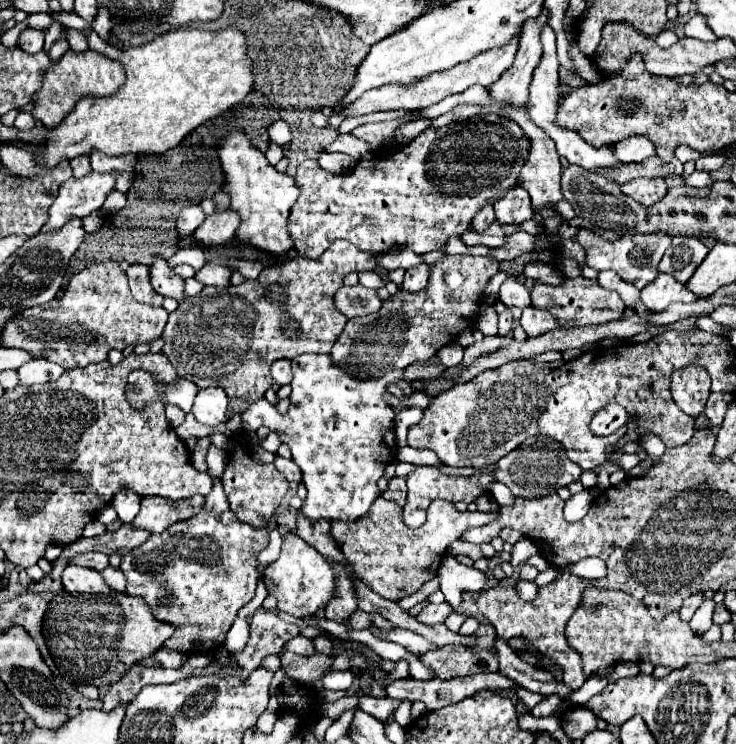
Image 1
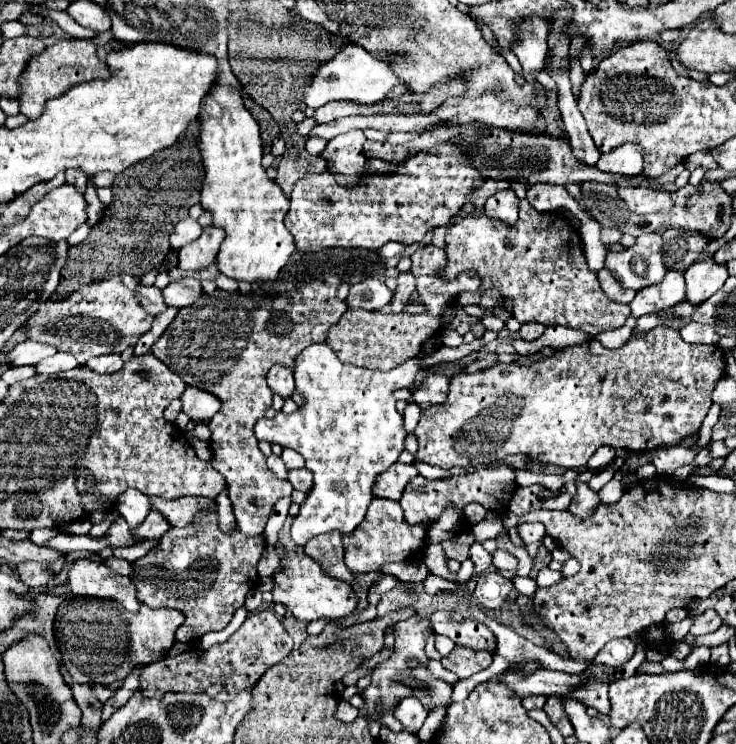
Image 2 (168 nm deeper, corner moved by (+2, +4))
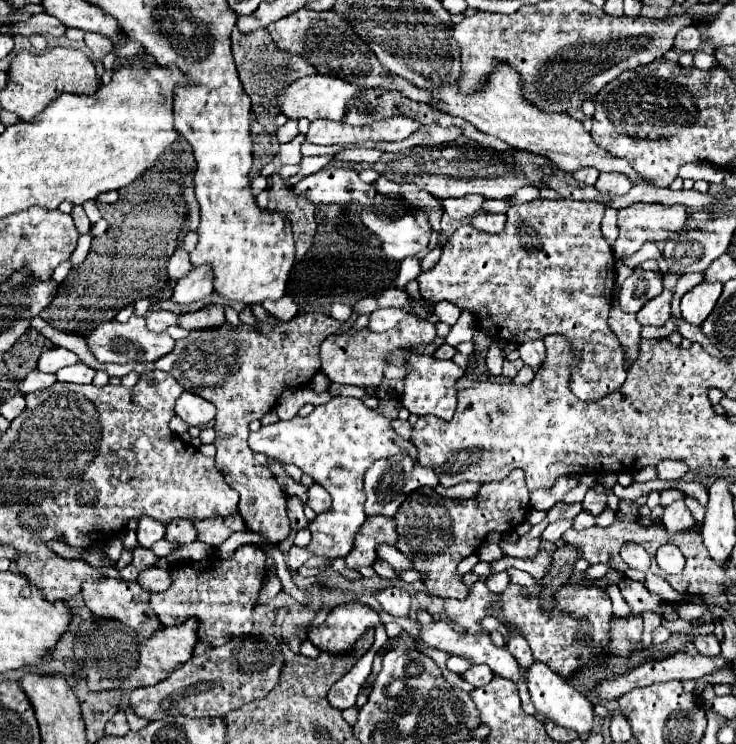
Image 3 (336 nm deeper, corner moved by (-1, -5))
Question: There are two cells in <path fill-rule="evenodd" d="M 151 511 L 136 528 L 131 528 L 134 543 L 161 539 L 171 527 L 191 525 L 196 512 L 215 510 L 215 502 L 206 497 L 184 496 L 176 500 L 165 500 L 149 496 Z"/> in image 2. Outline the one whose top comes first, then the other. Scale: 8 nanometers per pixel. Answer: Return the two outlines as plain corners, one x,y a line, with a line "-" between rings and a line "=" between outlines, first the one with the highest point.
149,496
151,510
161,513
171,527
191,525
196,512
215,510
215,502
206,497
184,496
176,500
165,500
157,496
=
151,510
140,525
131,528
131,534
135,536
134,543
144,543
144,541
152,541
152,539
161,539
170,528
168,521
161,513

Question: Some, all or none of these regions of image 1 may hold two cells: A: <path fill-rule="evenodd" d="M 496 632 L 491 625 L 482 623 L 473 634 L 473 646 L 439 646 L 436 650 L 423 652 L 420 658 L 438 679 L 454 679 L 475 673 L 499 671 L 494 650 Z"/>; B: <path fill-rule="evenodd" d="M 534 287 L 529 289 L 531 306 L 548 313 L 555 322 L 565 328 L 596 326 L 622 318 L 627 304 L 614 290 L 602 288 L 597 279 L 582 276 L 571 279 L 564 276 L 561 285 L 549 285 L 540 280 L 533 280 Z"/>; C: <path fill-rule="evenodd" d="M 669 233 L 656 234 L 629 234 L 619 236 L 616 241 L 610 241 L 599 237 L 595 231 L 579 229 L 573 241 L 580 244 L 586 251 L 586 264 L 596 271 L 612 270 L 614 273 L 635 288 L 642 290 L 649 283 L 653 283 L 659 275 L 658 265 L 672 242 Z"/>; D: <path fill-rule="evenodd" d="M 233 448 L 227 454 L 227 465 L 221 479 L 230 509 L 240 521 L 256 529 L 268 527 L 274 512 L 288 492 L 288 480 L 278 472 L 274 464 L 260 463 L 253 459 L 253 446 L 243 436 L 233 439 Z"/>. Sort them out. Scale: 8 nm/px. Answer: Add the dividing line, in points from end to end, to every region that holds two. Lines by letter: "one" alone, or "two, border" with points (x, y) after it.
A: one
B: one
C: one
D: one

